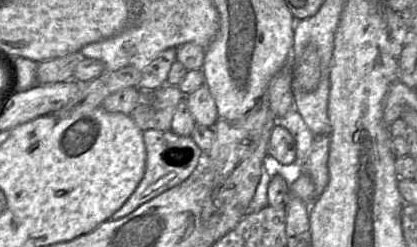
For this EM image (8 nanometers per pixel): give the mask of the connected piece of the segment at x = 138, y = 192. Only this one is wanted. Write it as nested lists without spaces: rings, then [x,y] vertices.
[[[150,129],[143,132],[143,139],[146,147],[144,176],[124,205],[111,216],[111,220],[127,216],[144,203],[187,180],[200,165],[200,157],[204,153],[190,136],[178,136],[171,130]]]

